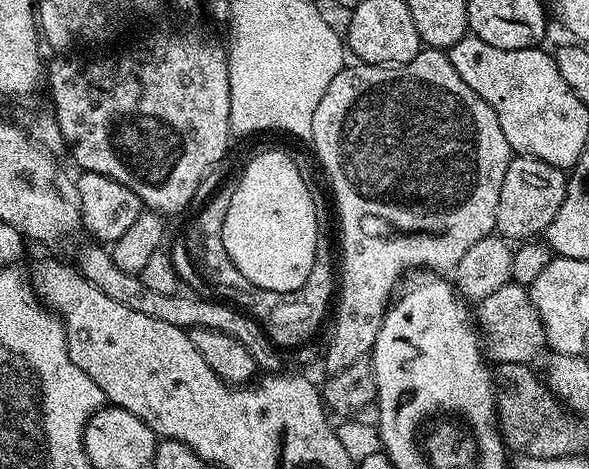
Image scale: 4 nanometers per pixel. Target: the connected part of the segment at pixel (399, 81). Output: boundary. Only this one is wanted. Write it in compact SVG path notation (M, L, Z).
M425 47L410 62L396 66L382 64L349 63L338 74L334 74L334 82L326 86L326 94L322 94L322 102L318 102L318 110L314 110L312 148L332 183L332 196L336 199L336 212L340 215L340 240L344 243L344 277L338 280L338 297L340 305L336 308L336 325L332 328L332 341L328 344L328 352L323 353L322 364L328 367L329 373L338 372L351 363L365 359L371 353L374 342L378 338L378 330L384 321L384 314L393 295L392 287L403 268L411 264L421 264L424 268L432 268L433 273L448 274L455 268L458 258L474 246L484 236L496 232L496 211L498 210L498 194L502 190L502 178L506 178L506 166L510 166L514 155L510 142L506 142L506 134L502 134L502 126L498 122L498 114L487 104L462 78L458 78L458 70L450 62L447 51Z

